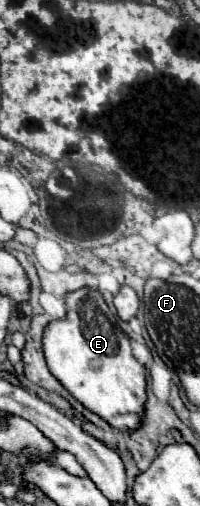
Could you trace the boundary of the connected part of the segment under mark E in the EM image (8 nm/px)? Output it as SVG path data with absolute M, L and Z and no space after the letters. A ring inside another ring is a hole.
M88 287L78 289L70 295L66 295L66 319L52 321L44 331L44 353L48 369L52 369L52 375L68 389L68 393L82 403L88 411L102 417L110 427L122 429L122 431L136 431L142 425L144 419L144 405L146 405L146 369L134 359L130 351L130 339L124 335L124 331L116 325L118 317L110 313L106 301L98 291L92 291Z

